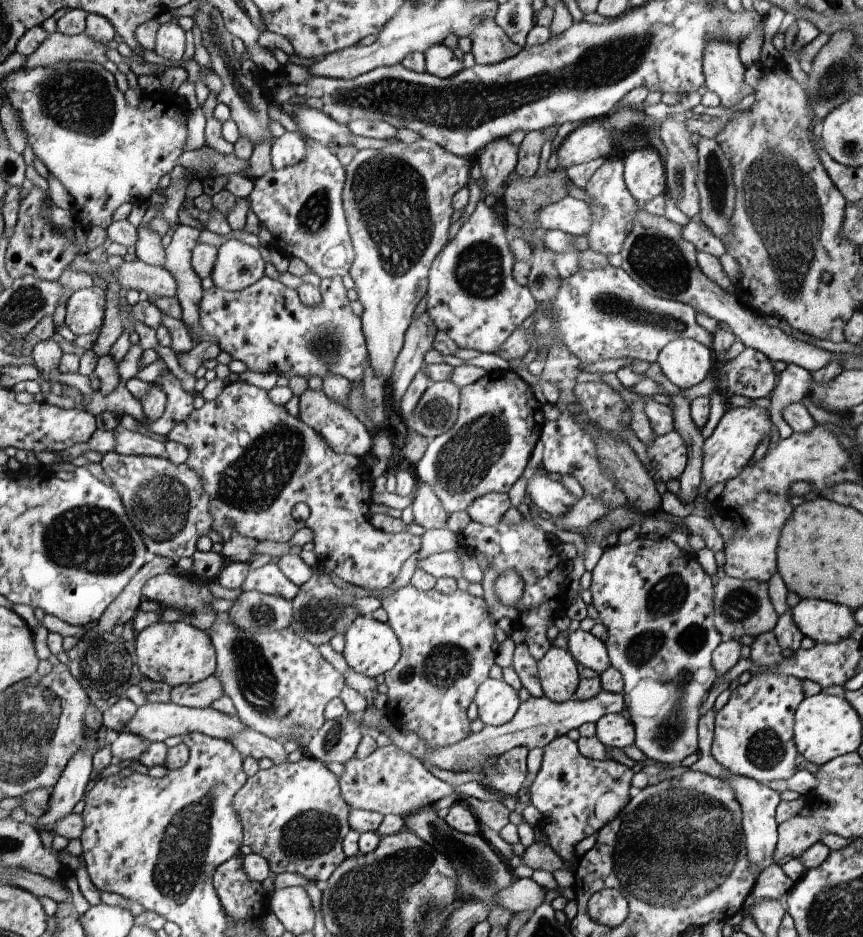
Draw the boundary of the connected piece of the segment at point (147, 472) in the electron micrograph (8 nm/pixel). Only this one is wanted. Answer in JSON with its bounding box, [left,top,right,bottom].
[100,451,213,562]

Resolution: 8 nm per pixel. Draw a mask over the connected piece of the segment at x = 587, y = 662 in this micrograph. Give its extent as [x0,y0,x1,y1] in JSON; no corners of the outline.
[567,628,611,675]

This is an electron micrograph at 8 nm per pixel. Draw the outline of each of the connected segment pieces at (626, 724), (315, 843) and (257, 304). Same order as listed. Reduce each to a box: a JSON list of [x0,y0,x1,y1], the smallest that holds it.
[[595,714,635,749],[234,756,350,881],[195,276,370,382]]

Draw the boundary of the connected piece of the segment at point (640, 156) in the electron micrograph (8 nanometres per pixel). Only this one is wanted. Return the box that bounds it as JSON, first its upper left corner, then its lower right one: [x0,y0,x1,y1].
[623,147,667,205]

